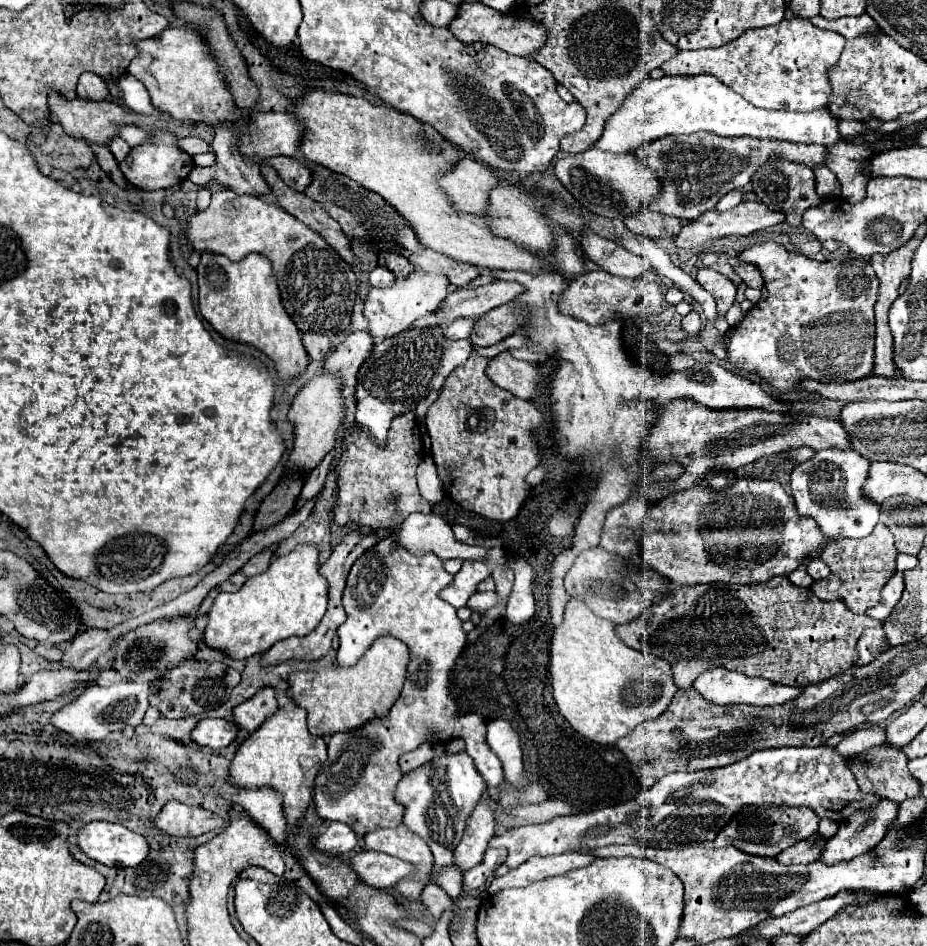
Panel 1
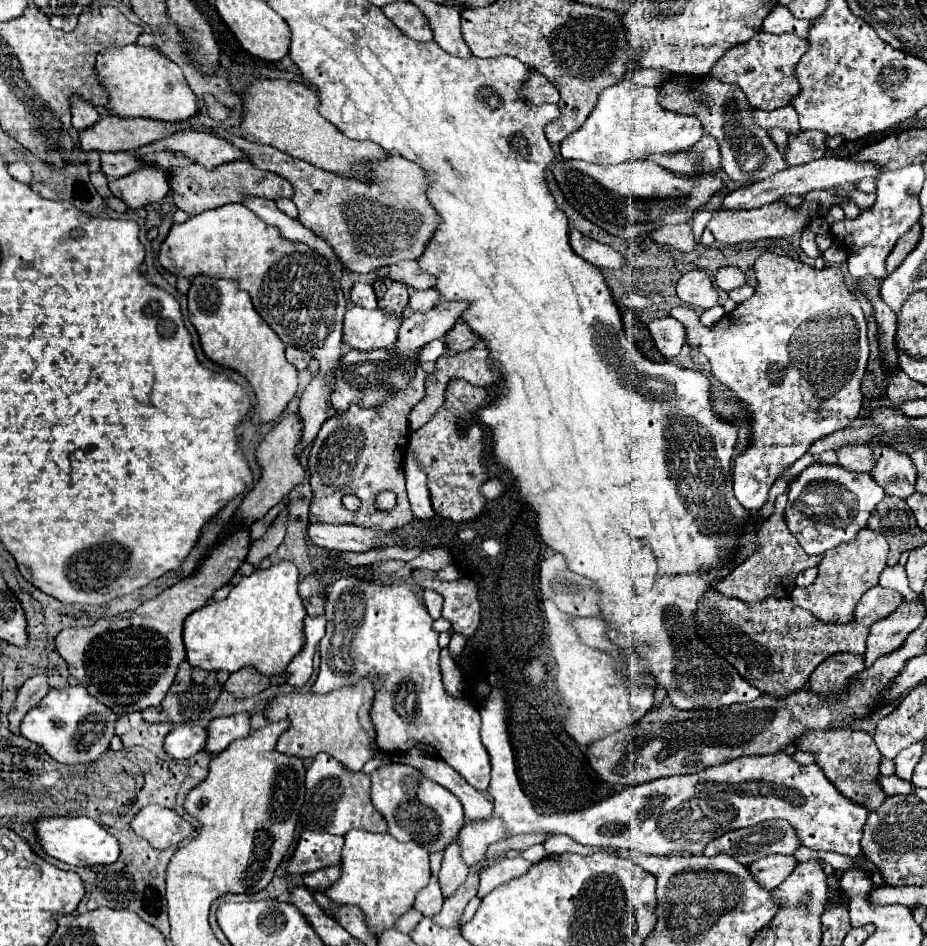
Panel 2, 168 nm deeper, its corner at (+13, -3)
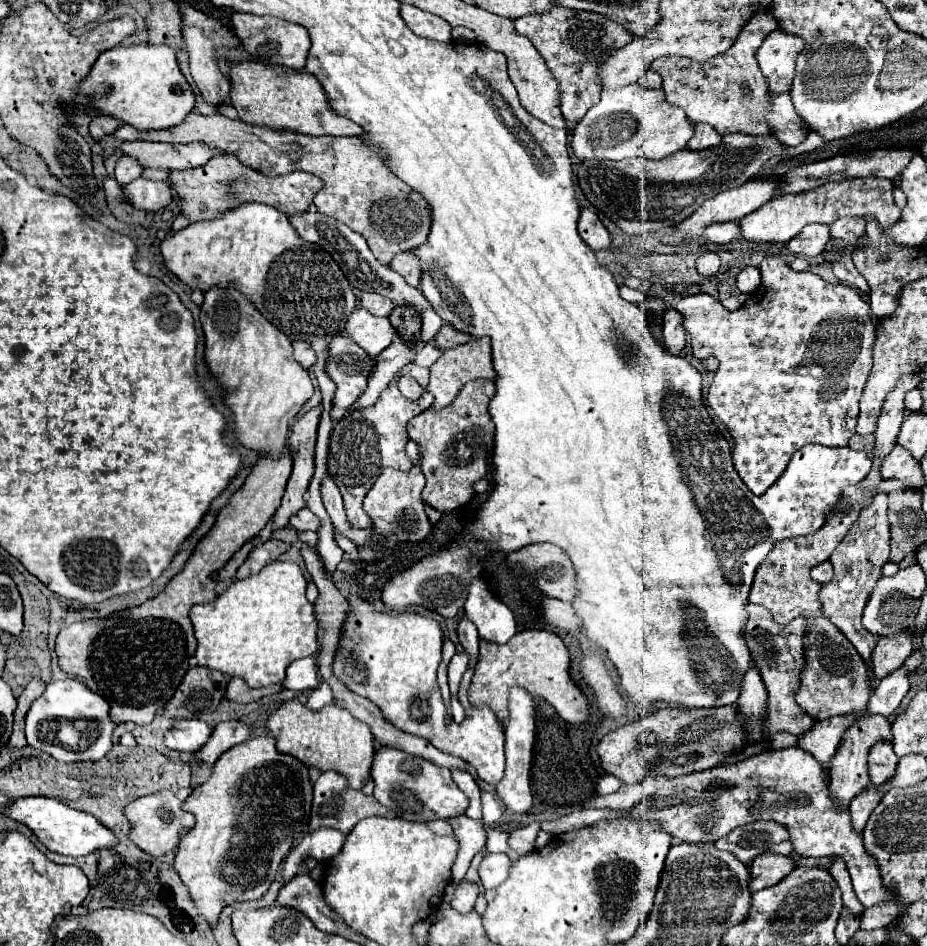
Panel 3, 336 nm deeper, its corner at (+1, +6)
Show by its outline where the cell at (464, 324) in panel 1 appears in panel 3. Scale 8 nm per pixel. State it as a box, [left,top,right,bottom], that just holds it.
[414,341,442,367]

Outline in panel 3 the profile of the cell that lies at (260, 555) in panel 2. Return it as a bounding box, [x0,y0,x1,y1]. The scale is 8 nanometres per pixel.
[274,405,322,529]

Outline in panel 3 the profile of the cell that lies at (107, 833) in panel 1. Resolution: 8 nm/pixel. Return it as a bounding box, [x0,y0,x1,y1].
[6,797,116,857]

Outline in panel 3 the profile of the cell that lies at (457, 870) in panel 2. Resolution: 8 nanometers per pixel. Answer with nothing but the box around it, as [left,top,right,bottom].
[450,879,478,913]

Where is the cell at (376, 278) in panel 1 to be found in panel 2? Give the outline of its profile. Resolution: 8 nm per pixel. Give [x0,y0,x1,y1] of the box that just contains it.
[350,282,376,310]

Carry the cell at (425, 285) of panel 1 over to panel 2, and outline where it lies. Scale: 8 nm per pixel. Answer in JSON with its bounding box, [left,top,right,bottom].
[344,306,400,352]

